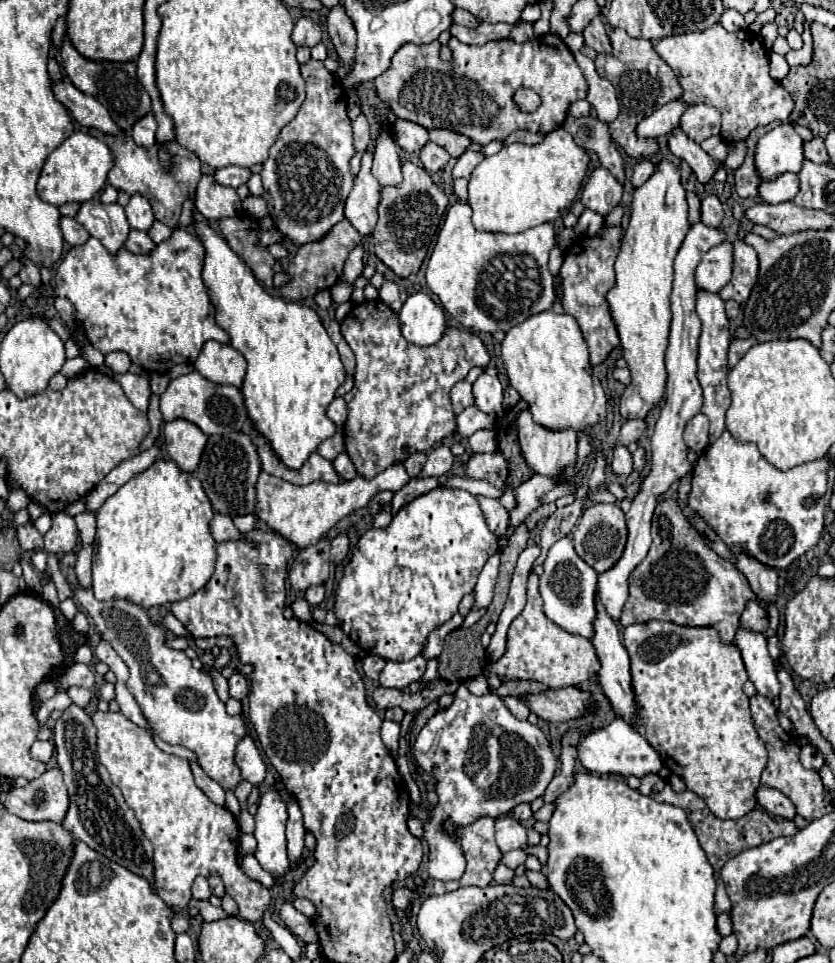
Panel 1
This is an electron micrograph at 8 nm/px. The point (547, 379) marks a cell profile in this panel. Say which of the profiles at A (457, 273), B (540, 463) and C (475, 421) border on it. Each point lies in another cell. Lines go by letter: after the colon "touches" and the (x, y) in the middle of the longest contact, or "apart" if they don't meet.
A: touches (528, 317)
B: touches (549, 427)
C: apart

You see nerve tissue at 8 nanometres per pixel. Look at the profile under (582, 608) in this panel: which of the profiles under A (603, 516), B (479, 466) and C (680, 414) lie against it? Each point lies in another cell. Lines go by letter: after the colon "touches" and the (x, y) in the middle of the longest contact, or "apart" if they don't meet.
A: touches (581, 557)
B: apart
C: touches (597, 582)

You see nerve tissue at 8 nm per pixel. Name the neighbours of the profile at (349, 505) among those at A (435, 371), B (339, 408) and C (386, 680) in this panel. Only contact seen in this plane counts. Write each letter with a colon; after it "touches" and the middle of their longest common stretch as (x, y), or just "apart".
A: touches (380, 471)
B: apart
C: apart

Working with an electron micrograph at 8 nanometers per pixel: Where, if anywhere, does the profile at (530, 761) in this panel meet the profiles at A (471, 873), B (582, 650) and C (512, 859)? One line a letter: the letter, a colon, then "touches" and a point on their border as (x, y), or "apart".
A: touches (463, 857)
B: touches (473, 693)
C: apart

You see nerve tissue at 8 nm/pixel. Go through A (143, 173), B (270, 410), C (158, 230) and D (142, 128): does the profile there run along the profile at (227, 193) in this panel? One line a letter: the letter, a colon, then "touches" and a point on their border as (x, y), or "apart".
A: touches (196, 185)
B: touches (203, 215)
C: apart
D: apart

